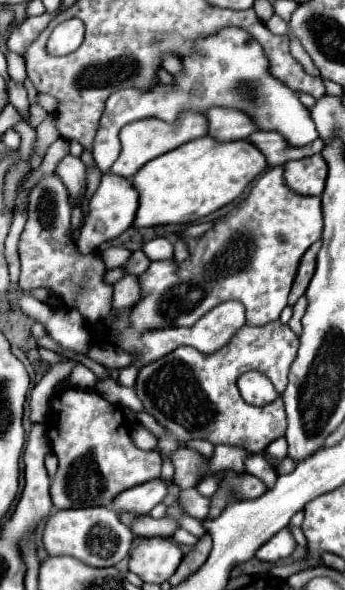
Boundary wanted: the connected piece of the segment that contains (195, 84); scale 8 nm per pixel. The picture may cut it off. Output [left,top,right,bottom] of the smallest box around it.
[92,28,318,174]

